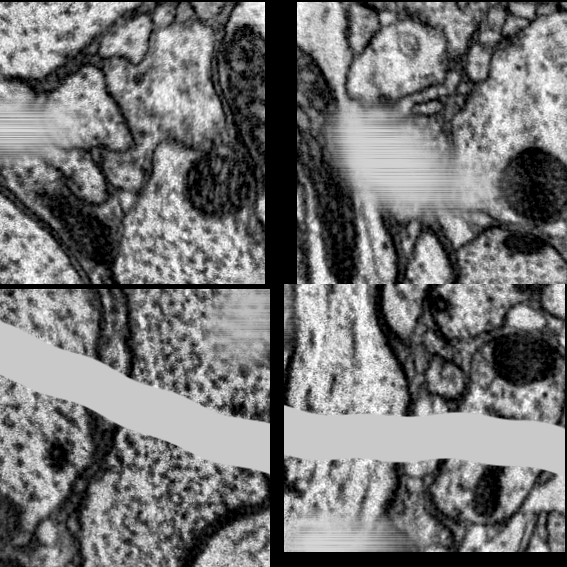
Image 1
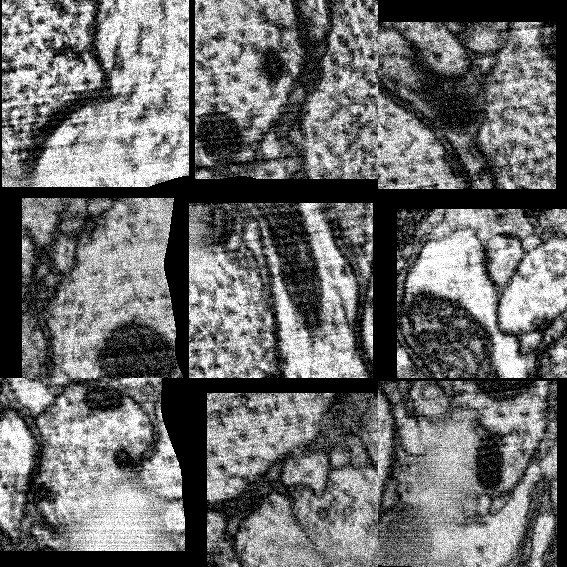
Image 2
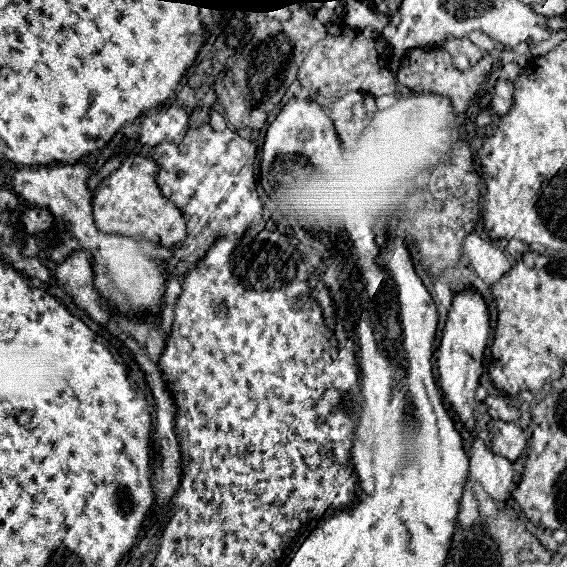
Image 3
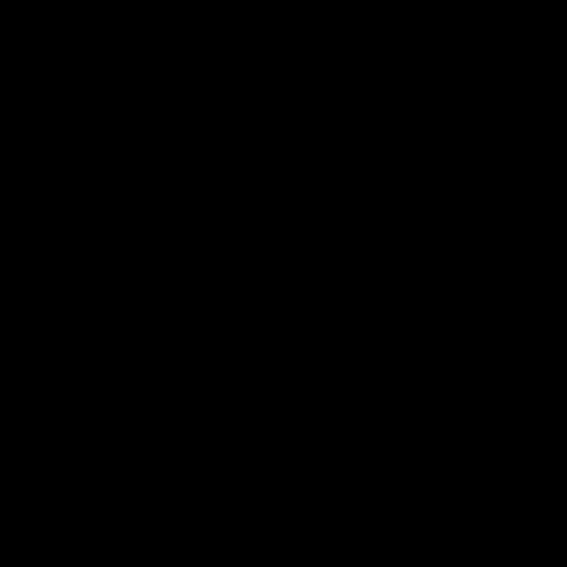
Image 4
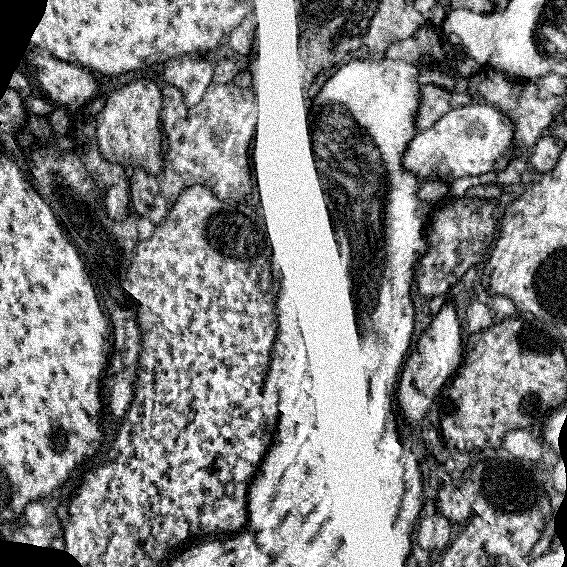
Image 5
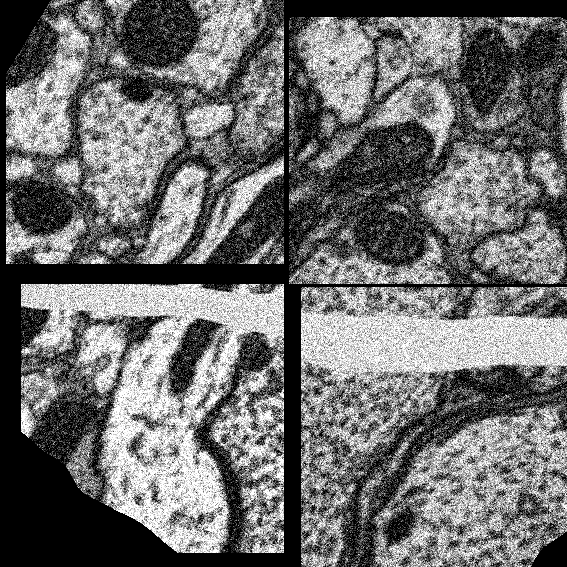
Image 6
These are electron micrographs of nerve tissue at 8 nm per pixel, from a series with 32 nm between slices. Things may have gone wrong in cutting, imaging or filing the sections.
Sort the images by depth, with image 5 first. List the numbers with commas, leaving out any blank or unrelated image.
5, 1, 2, 3, 6

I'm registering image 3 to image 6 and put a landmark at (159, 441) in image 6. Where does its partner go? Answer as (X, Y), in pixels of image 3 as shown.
(390, 531)

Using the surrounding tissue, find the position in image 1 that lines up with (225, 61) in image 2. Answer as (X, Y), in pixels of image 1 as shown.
(11, 445)

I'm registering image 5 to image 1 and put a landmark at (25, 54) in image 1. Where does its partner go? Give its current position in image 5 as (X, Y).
(107, 46)

